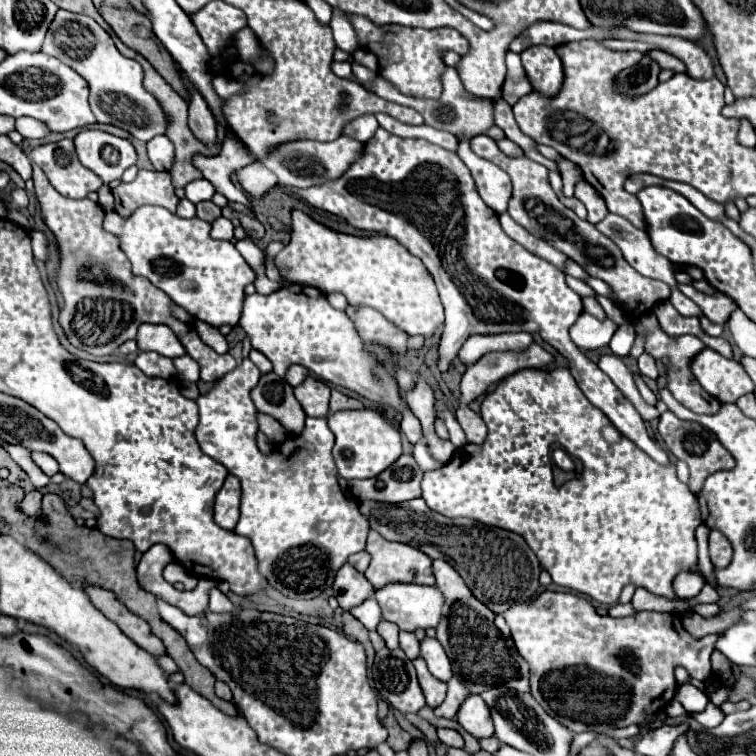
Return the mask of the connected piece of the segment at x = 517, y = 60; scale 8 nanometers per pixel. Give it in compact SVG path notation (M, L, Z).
M508 52L506 55L507 73L503 84L503 100L513 106L521 96L531 92L531 84L527 82L527 76L523 74L520 54Z

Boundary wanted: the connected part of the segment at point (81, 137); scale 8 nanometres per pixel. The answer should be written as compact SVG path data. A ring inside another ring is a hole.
M81 130L73 142L79 162L97 174L105 184L121 180L123 172L137 160L135 148L129 140L101 130Z

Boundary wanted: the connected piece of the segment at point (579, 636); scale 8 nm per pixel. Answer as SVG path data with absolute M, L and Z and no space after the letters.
M543 592L533 602L519 602L505 614L511 628L513 642L519 654L531 666L531 694L555 720L577 730L593 730L597 734L607 728L625 728L631 724L649 724L653 714L663 710L673 700L677 690L675 666L683 666L689 676L707 680L711 676L711 652L715 648L717 634L709 634L703 640L691 638L677 614L661 612L637 612L627 618L599 616L595 608L581 596L565 592Z

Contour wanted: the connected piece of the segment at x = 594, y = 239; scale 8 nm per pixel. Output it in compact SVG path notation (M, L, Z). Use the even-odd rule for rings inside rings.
M475 136L471 146L473 146L473 152L477 156L497 164L499 168L503 168L511 176L513 196L511 196L509 208L507 208L511 218L517 224L521 224L525 230L529 230L531 234L547 240L553 248L561 250L567 258L575 260L589 276L601 278L611 288L615 304L623 306L623 314L629 320L637 320L637 316L651 312L659 302L665 302L671 296L671 288L665 282L641 276L635 268L631 268L625 262L621 250L607 236L603 236L587 220L571 216L571 210L561 206L561 200L555 196L555 192L551 190L551 186L547 182L547 168L543 168L541 164L531 162L529 158L505 156L497 148L495 140L489 138L489 136Z

